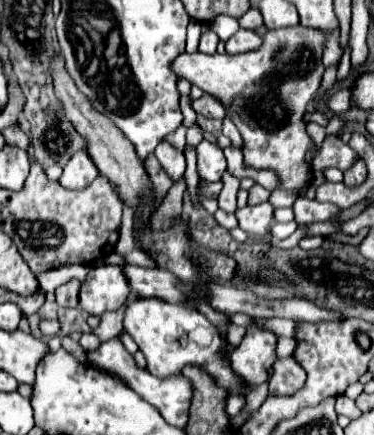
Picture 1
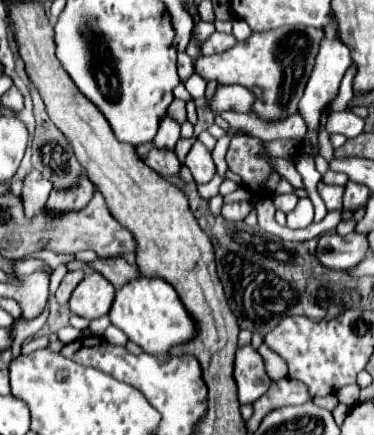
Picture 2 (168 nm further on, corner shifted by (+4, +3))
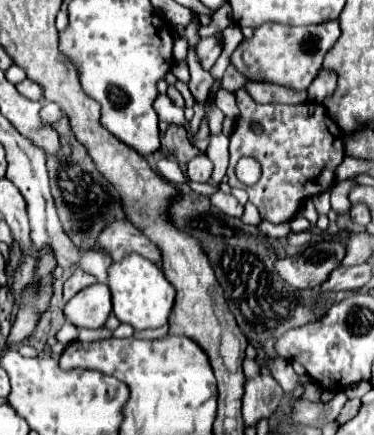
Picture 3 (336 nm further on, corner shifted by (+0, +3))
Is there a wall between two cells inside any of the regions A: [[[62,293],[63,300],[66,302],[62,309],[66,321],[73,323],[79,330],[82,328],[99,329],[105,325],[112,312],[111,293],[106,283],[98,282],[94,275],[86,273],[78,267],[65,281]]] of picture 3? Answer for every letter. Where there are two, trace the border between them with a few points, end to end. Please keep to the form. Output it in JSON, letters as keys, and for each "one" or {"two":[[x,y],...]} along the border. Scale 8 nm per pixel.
{"A":{"two":[[98,282],[85,286],[66,302]]}}

